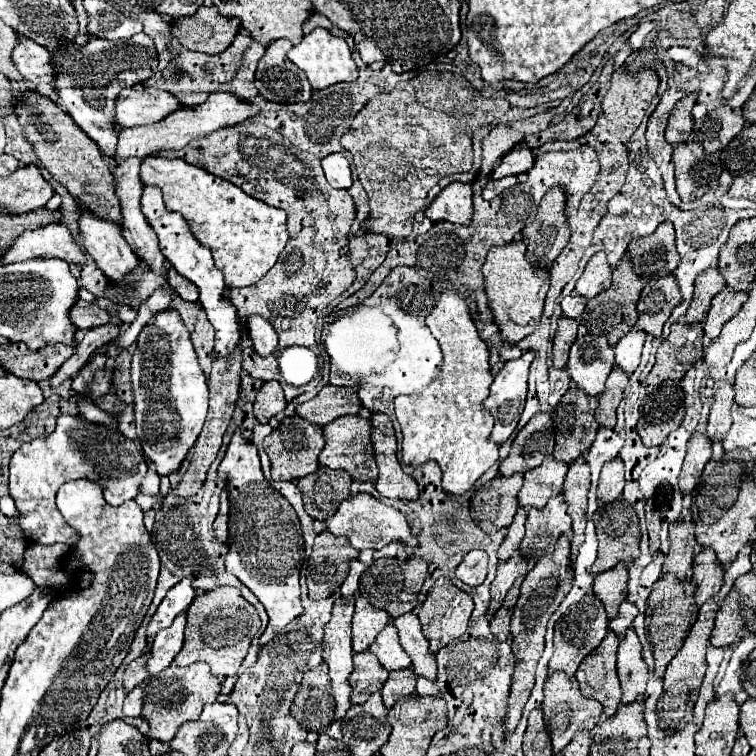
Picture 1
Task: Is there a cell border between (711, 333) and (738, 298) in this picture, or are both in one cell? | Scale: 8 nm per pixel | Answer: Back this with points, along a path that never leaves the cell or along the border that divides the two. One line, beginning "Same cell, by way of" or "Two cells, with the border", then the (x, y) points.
Same cell, by way of (721, 316)

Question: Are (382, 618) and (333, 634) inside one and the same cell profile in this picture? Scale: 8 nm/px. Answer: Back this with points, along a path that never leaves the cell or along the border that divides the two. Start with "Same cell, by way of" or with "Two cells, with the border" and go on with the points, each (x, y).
Two cells, with the border (354, 598), (355, 610), (351, 625), (351, 645), (355, 653)

